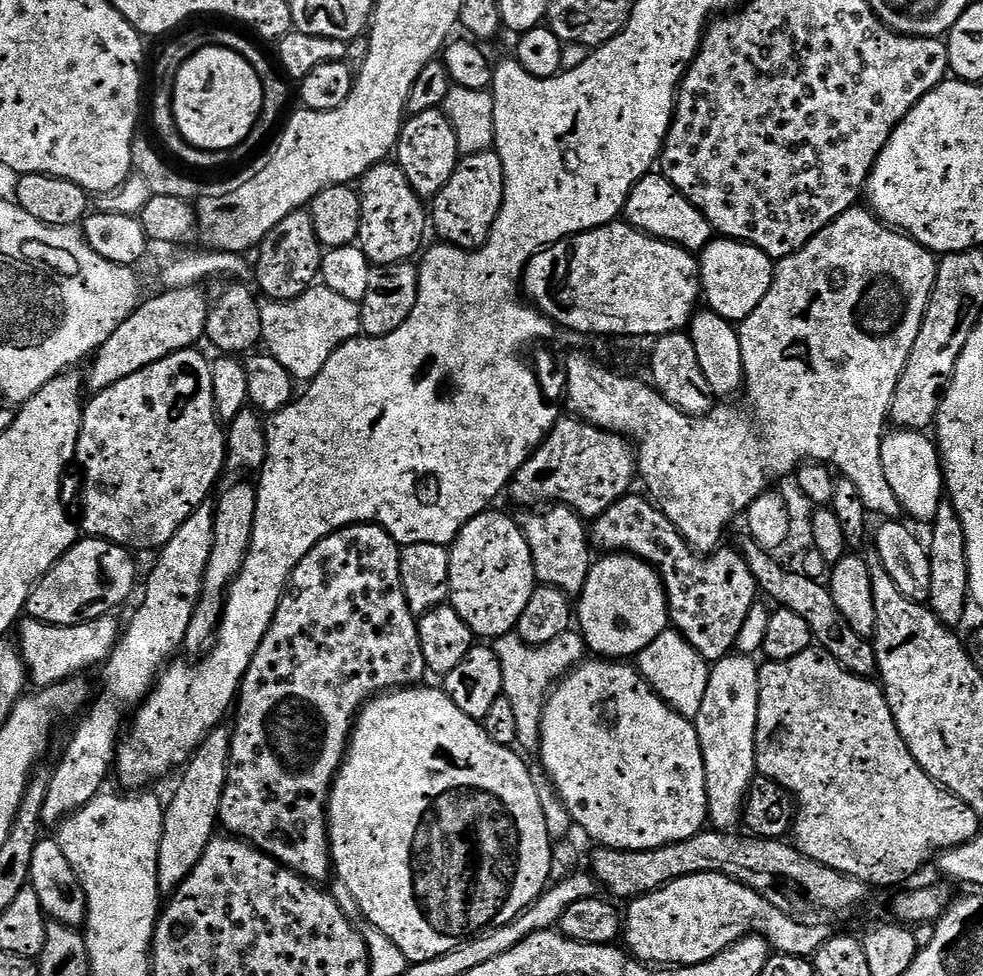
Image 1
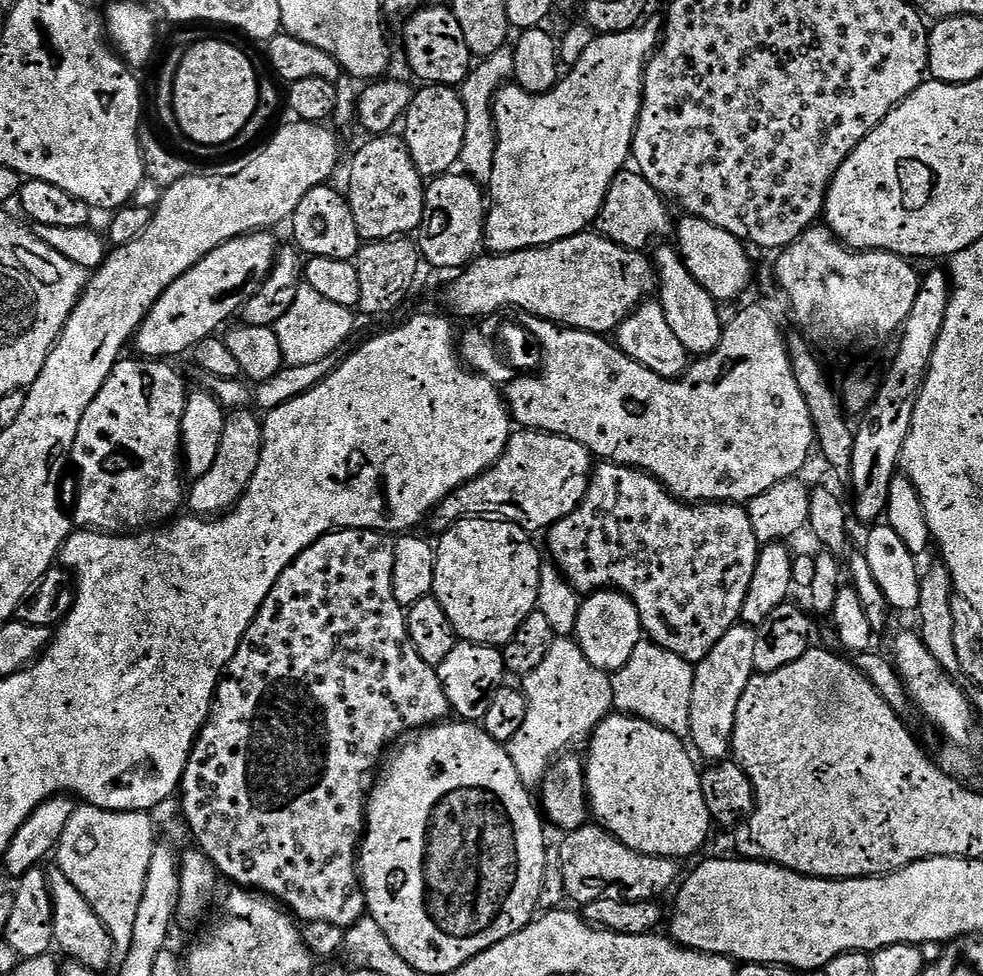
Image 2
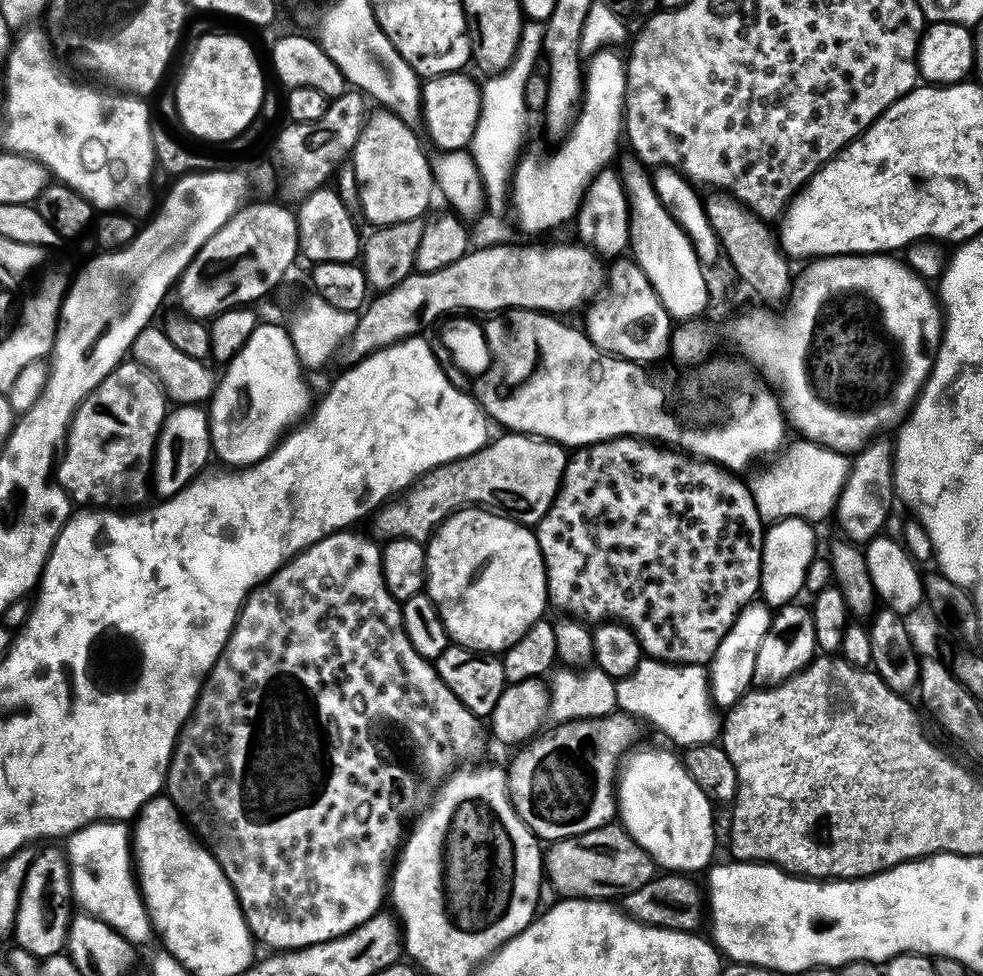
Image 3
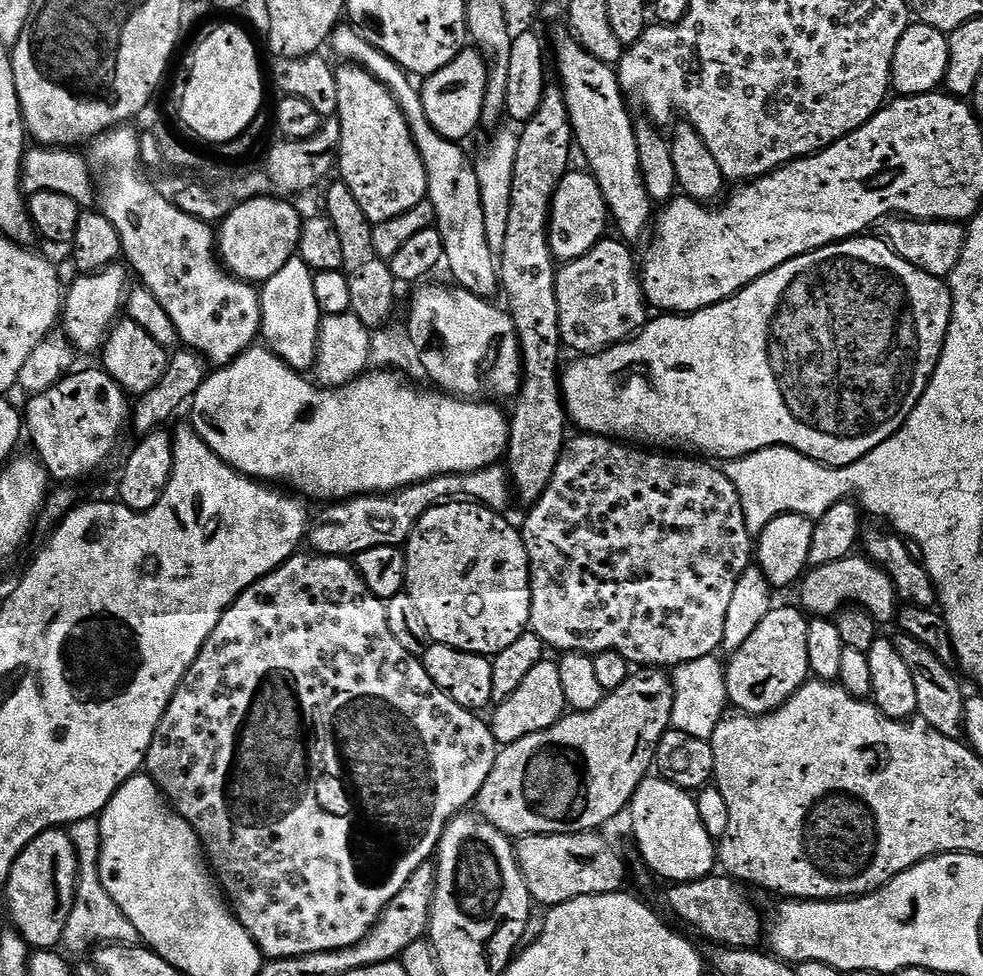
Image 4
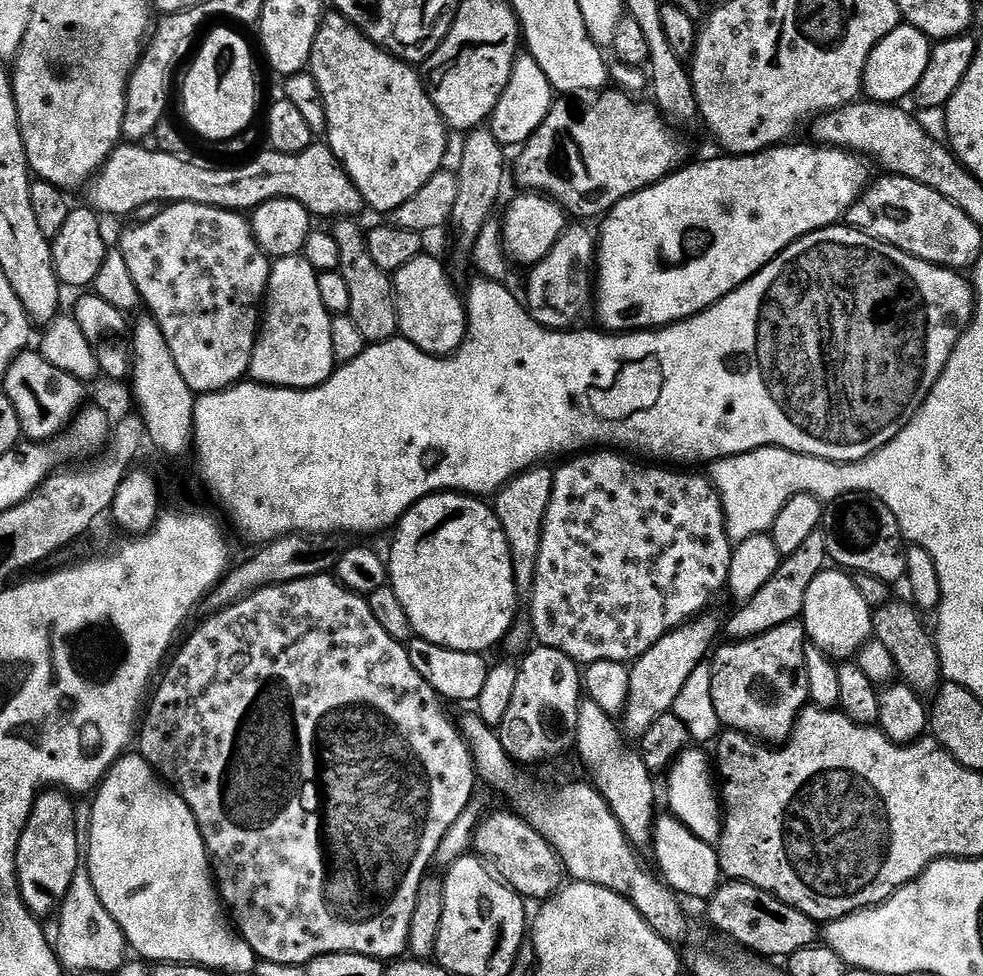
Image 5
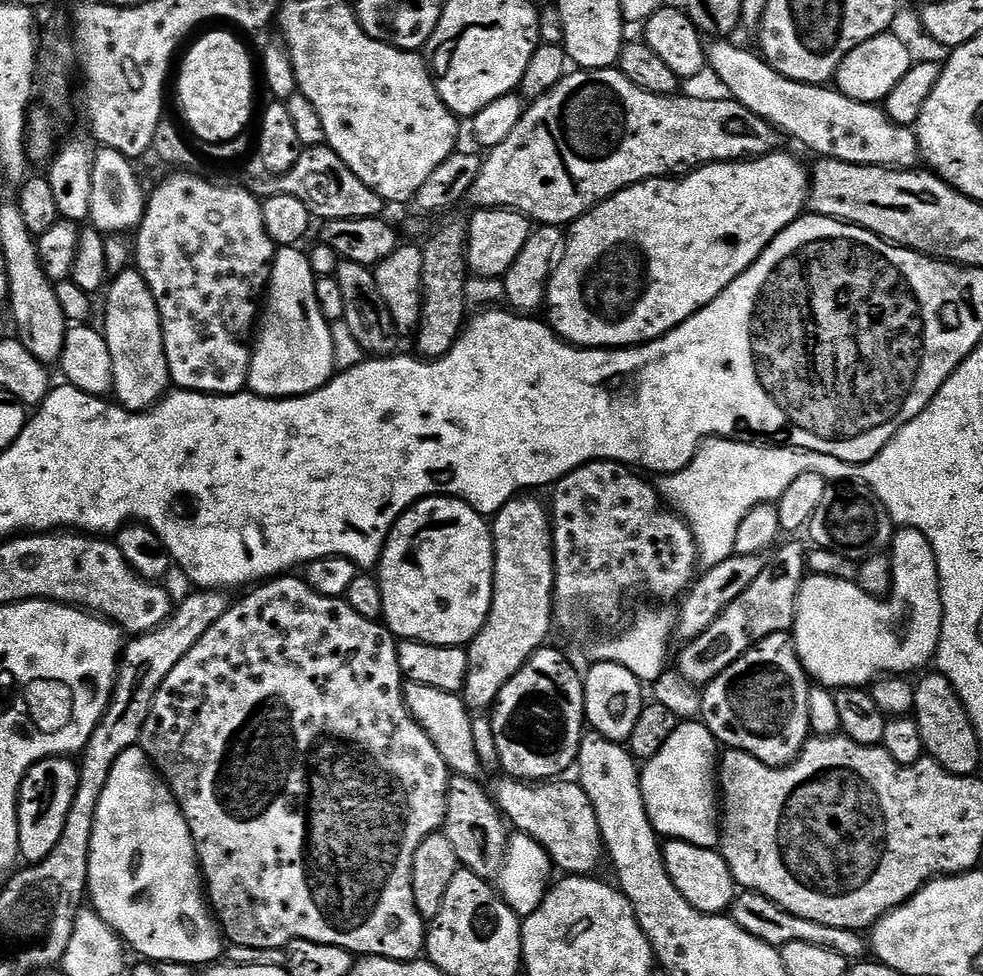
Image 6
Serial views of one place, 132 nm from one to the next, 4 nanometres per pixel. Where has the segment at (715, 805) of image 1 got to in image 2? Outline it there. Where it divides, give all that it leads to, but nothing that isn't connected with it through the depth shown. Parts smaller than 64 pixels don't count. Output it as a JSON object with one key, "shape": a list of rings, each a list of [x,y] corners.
{"shape":[[[737,626],[730,629],[716,643],[708,657],[695,665],[690,740],[696,743],[697,753],[700,751],[706,759],[712,760],[708,762],[720,762],[727,757],[724,755],[729,755],[740,703],[748,695],[748,684],[758,672],[758,653],[762,648],[762,640],[756,634],[755,627]]]}

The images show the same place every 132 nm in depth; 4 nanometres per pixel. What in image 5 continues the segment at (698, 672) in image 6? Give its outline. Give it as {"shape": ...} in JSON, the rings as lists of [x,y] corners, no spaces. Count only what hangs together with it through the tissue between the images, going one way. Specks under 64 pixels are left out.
{"shape":[[[820,530],[814,531],[798,550],[781,559],[774,578],[770,578],[770,582],[766,582],[766,586],[762,586],[762,590],[758,590],[754,598],[741,603],[737,607],[740,609],[728,622],[726,620],[726,632],[728,628],[729,634],[732,635],[729,637],[733,641],[750,640],[754,636],[761,636],[774,630],[774,626],[793,623],[803,613],[806,590],[810,590],[810,582],[814,582],[819,572],[825,571],[827,560],[824,533]]]}

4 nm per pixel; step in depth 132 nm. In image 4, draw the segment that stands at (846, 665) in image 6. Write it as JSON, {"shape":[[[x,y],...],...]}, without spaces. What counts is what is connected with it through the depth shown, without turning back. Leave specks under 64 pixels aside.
{"shape":[[[860,554],[809,571],[806,578],[799,581],[799,588],[799,603],[803,611],[816,618],[835,617],[841,608],[852,605],[866,609],[876,621],[884,622],[891,621],[898,608],[898,597],[892,580],[881,568]]]}

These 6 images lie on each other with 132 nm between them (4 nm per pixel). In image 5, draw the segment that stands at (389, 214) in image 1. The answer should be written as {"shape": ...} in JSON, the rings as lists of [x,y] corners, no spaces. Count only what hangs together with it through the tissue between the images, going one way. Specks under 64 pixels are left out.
{"shape":[[[332,10],[323,17],[317,37],[314,38],[310,73],[314,82],[317,83],[318,90],[321,92],[322,102],[325,104],[325,114],[328,119],[326,143],[332,149],[333,154],[340,159],[340,164],[354,182],[354,186],[360,191],[360,197],[364,199],[365,205],[369,209],[372,207],[376,212],[391,214],[395,208],[402,206],[402,202],[406,202],[406,198],[414,198],[414,194],[418,194],[418,190],[422,190],[422,186],[426,186],[426,182],[430,182],[430,178],[434,173],[441,171],[445,167],[444,155],[448,152],[450,129],[444,123],[444,120],[440,117],[439,110],[428,96],[428,90],[424,86],[421,73],[413,65],[409,64],[407,60],[398,60],[392,53],[381,48],[379,44],[372,40],[367,40],[341,12]]]}

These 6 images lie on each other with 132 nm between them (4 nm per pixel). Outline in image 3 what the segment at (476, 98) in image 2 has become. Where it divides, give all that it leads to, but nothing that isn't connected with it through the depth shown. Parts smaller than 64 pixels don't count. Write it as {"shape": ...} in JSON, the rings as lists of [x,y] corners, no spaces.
{"shape":[[[527,21],[522,38],[519,40],[514,63],[502,75],[487,79],[481,91],[482,110],[478,129],[470,145],[470,155],[483,179],[487,215],[494,220],[502,219],[507,210],[508,213],[510,210],[515,171],[521,159],[519,156],[526,132],[526,110],[528,111],[526,88],[528,81],[537,71],[537,62],[541,61],[544,40],[545,23]]]}

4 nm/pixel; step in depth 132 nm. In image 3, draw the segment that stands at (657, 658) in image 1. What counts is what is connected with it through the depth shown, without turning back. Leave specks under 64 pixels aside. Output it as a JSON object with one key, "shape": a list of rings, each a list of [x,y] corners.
{"shape":[[[651,658],[643,659],[633,675],[616,685],[618,708],[635,718],[648,718],[662,733],[666,734],[681,748],[696,747],[715,743],[722,734],[722,720],[711,696],[711,681],[703,665],[673,665]]]}

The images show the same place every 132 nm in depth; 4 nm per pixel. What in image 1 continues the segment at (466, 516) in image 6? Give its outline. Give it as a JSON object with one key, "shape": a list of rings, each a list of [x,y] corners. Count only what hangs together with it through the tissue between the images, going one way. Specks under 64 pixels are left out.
{"shape":[[[504,512],[478,514],[450,545],[450,605],[476,638],[497,638],[511,633],[538,586],[530,546],[519,523]]]}

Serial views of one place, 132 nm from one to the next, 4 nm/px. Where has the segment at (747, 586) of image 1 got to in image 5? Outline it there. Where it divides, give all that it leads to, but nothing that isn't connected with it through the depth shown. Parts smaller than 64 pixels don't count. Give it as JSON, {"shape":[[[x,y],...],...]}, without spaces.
{"shape":[[[592,450],[564,462],[569,464],[562,465],[560,469],[557,467],[552,477],[552,497],[550,506],[546,510],[536,573],[530,589],[532,595],[530,632],[535,639],[536,636],[540,639],[537,641],[543,647],[562,650],[562,654],[566,654],[580,666],[587,666],[594,662],[618,662],[631,665],[633,661],[646,654],[663,636],[701,615],[709,607],[707,604],[720,591],[722,593],[725,591],[732,565],[734,545],[728,538],[728,531],[724,525],[724,507],[716,485],[711,479],[707,475],[699,476],[696,470],[673,470],[668,466],[651,468],[648,464],[635,464],[624,456],[627,455],[616,450]]]}

